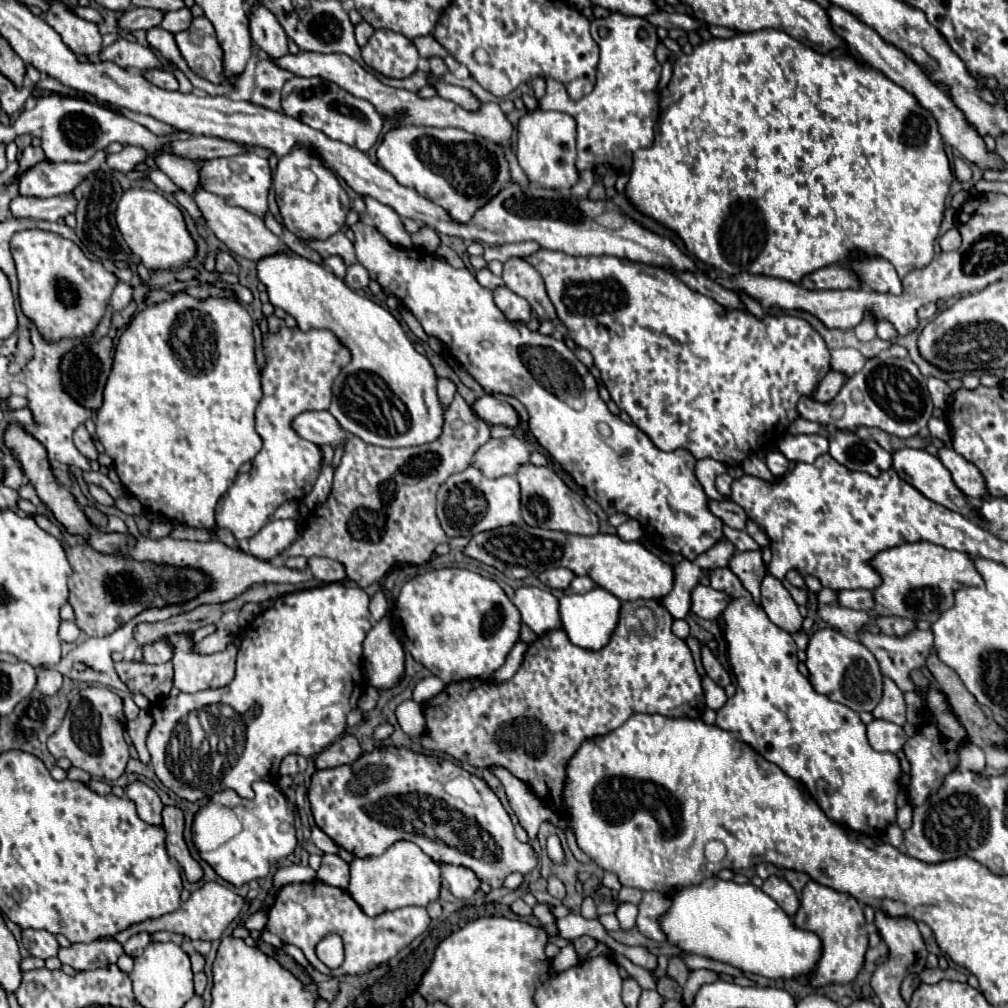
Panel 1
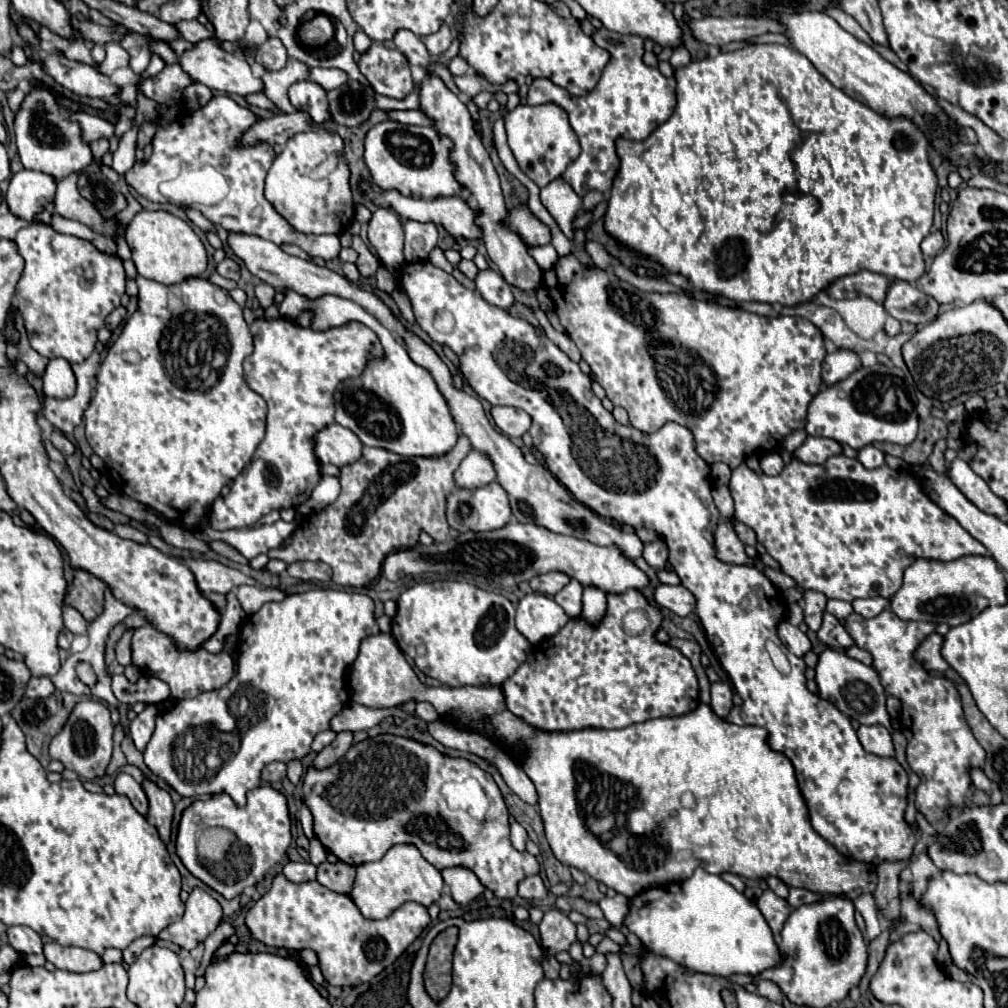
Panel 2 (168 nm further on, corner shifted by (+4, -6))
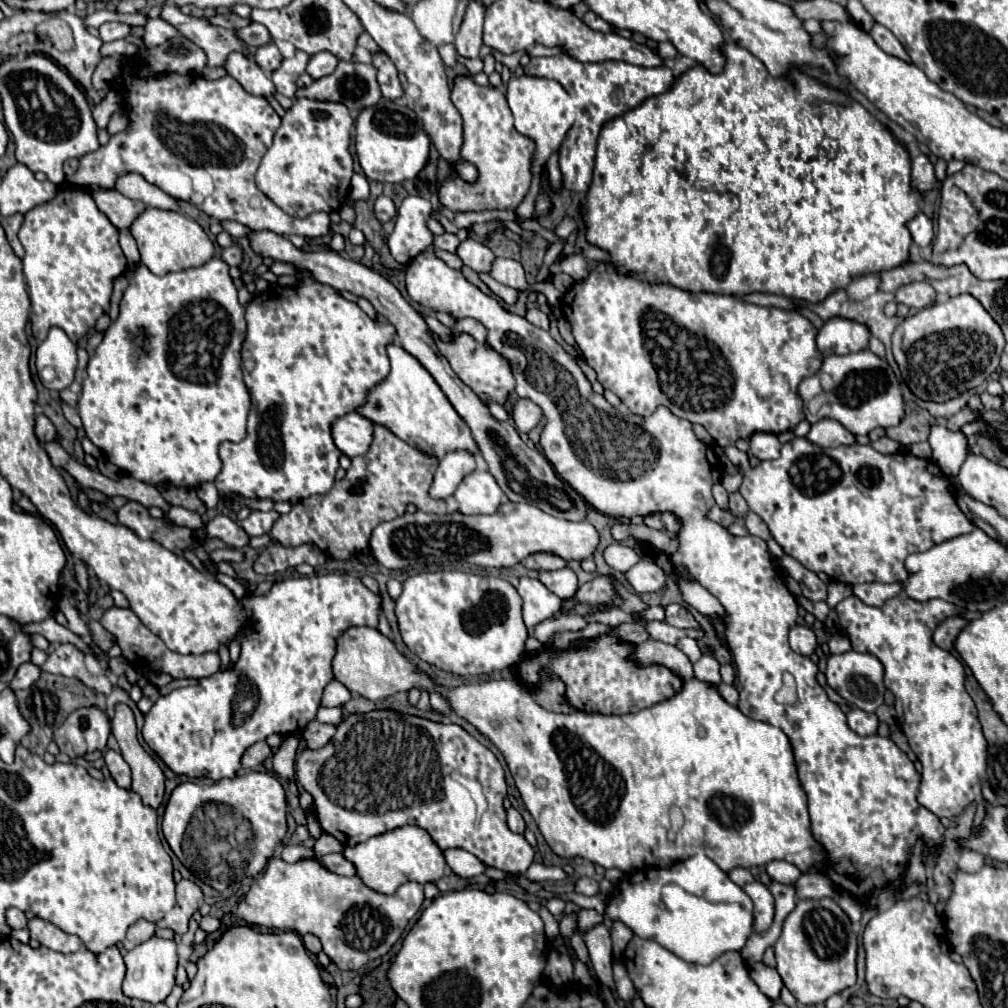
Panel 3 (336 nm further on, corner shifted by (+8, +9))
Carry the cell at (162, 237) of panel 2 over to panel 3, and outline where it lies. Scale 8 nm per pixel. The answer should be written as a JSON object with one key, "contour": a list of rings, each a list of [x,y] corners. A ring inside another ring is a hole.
{"contour":[[[147,208],[129,230],[133,238],[137,240],[141,262],[157,276],[165,276],[175,270],[203,266],[205,262],[209,262],[215,256],[215,246],[211,238],[205,234],[205,230],[195,220],[187,218],[181,212]]]}

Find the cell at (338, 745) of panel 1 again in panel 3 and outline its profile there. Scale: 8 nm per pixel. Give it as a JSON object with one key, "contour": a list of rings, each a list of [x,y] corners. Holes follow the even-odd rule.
{"contour":[[[311,720],[311,724],[307,724],[307,728],[303,728],[303,738],[311,750],[323,748],[331,740],[333,734],[335,734],[333,724],[321,724],[317,720]]]}

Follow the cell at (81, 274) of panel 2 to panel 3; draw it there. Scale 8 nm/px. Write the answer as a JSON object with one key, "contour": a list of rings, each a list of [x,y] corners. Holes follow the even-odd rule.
{"contour":[[[63,182],[57,196],[45,204],[31,208],[25,214],[25,222],[19,230],[19,240],[25,248],[23,256],[23,276],[27,280],[27,290],[31,298],[31,330],[33,336],[43,342],[51,326],[59,326],[65,334],[77,342],[95,324],[95,320],[109,312],[113,280],[121,276],[127,268],[127,260],[119,246],[119,230],[109,222],[109,218],[97,208],[91,192]]]}

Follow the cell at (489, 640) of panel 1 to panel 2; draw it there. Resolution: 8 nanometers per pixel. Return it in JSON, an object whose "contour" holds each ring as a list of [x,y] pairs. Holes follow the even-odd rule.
{"contour":[[[467,581],[417,583],[403,591],[391,621],[391,633],[399,649],[413,657],[419,671],[449,687],[501,685],[517,671],[531,649],[531,643],[515,627],[511,601]]]}

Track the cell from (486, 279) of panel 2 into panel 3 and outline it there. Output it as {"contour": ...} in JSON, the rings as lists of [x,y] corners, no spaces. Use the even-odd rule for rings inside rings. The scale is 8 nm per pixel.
{"contour":[[[467,238],[459,244],[457,248],[457,256],[463,260],[465,266],[473,268],[475,272],[489,272],[491,270],[491,262],[493,262],[493,252],[481,244],[479,240]]]}

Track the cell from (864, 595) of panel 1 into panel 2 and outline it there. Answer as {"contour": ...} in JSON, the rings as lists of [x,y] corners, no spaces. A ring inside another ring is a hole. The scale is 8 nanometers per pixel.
{"contour":[[[869,597],[869,599],[855,599],[853,611],[863,617],[875,617],[883,609],[887,609],[887,601],[883,597]]]}

